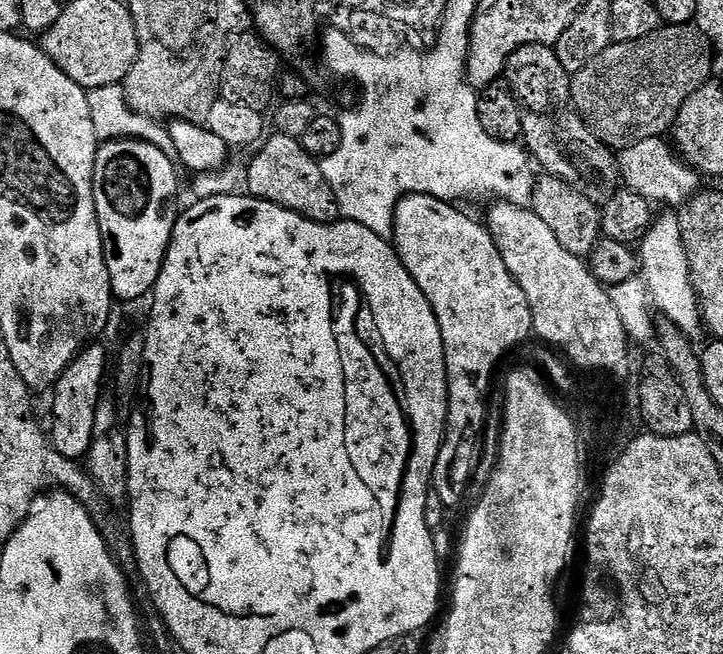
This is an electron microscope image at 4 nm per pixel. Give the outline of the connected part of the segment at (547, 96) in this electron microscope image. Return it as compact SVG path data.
M531 44L514 50L504 67L503 79L524 109L522 140L531 159L539 167L541 164L547 175L556 176L571 188L579 188L585 194L591 193L596 180L607 174L611 164L613 167L614 152L598 138L594 138L592 131L574 111L570 73L562 66L562 62L558 62L555 47Z

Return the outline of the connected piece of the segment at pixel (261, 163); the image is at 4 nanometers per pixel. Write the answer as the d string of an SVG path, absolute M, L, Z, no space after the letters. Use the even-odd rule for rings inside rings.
M272 134L255 149L255 152L256 157L250 162L247 161L246 164L247 195L256 196L266 202L274 202L286 210L294 210L314 222L332 224L341 219L340 207L334 198L334 190L330 190L322 174L320 161L310 158L310 154L302 150L299 140Z

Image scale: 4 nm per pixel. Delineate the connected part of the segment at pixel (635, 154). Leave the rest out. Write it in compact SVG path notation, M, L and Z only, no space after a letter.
M658 136L646 138L646 142L638 142L629 148L619 149L618 168L619 164L620 176L624 179L623 187L634 194L642 194L642 198L656 206L669 204L672 210L679 209L681 204L685 204L702 188L700 173L687 164L684 157L677 153L667 139Z

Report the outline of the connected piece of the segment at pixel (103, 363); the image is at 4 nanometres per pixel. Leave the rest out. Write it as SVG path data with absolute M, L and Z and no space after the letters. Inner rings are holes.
M93 342L84 348L60 377L56 379L51 389L52 395L52 432L50 428L50 443L58 454L68 460L77 462L87 457L94 432L95 410L102 397L100 386L104 382L104 368L110 364L110 356L104 353L100 342Z

